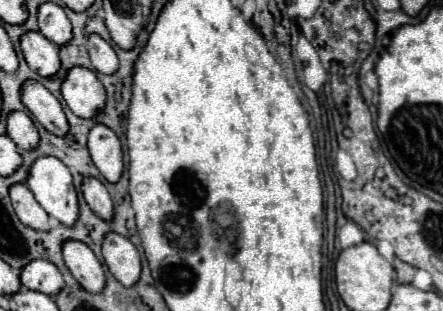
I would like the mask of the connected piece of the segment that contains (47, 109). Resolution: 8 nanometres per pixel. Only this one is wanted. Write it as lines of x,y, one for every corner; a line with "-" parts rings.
26,80
22,84
22,104
52,134
64,136
64,132
68,132
68,122
60,102
38,80

